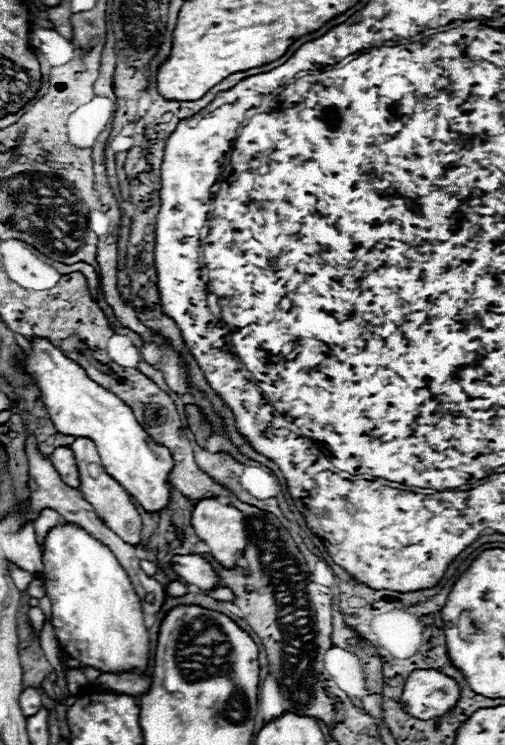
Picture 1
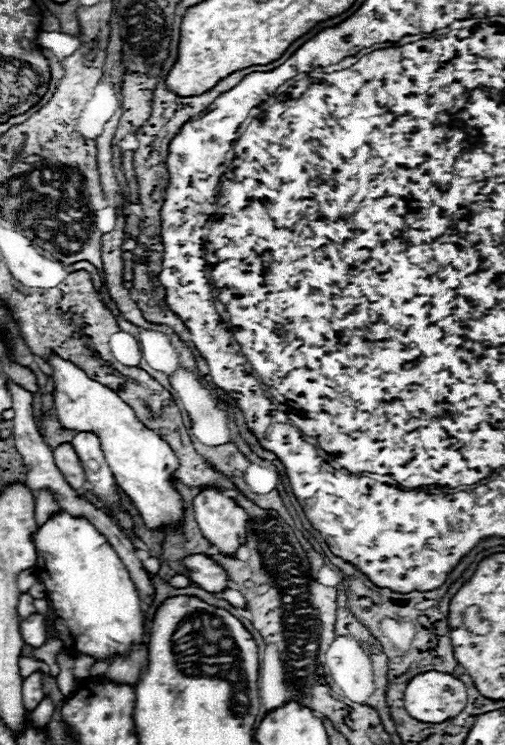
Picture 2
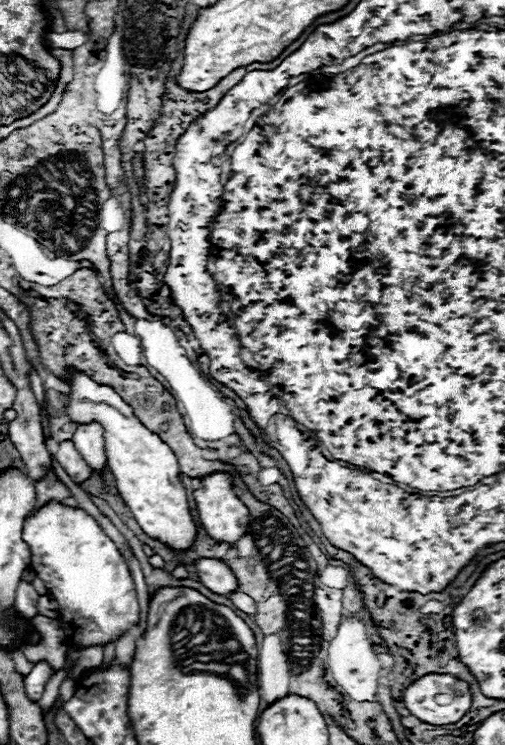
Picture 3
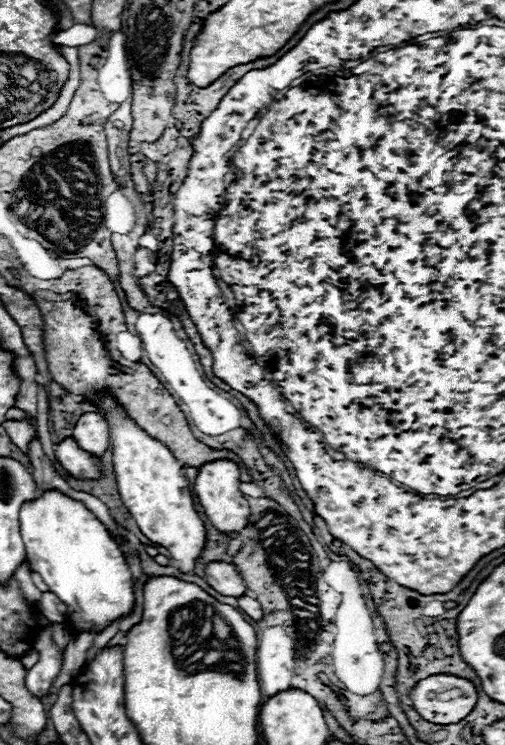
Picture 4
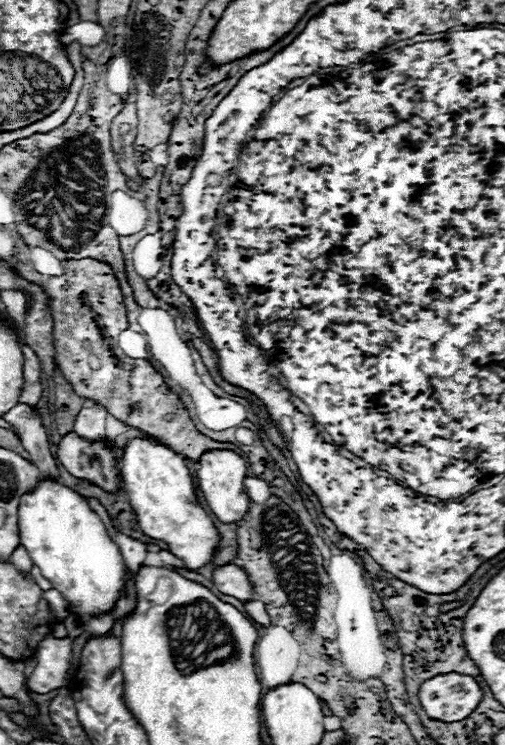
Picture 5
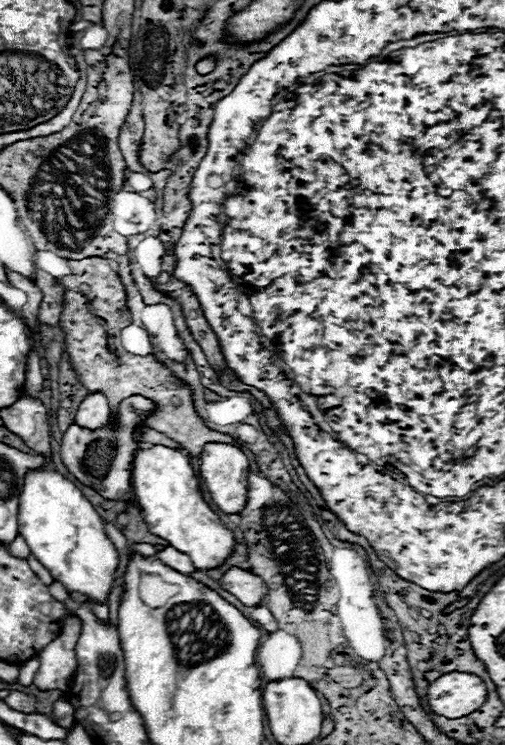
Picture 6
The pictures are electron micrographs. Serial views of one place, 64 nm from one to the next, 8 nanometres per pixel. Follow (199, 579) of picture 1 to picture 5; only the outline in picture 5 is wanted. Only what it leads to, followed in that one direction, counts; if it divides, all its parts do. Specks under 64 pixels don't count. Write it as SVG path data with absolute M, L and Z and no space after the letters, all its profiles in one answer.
M234 564L218 568L214 572L214 584L222 594L234 596L242 602L252 600L252 582L250 582L248 574L242 568L234 566Z

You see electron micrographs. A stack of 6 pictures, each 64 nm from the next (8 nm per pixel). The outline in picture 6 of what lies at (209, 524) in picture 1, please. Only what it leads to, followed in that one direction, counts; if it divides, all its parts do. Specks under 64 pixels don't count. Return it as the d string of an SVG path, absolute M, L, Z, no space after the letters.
M208 442L200 454L200 474L210 492L210 498L222 512L242 512L246 506L248 492L248 458L246 454L232 444Z

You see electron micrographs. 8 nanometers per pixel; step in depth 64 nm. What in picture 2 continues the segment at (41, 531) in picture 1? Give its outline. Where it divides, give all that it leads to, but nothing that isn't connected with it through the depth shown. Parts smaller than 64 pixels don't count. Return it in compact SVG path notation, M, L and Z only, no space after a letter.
M40 490L36 496L36 522L44 524L44 520L52 514L58 512L58 502L50 494L50 490Z

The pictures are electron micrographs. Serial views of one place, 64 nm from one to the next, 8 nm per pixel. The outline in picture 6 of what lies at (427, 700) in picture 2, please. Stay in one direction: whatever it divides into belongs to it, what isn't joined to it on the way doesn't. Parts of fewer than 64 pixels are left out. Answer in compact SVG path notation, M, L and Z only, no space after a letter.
M450 672L448 676L440 676L440 680L434 680L434 684L428 688L428 706L432 712L446 716L446 718L462 718L474 710L478 710L486 702L486 684L476 676L468 672Z

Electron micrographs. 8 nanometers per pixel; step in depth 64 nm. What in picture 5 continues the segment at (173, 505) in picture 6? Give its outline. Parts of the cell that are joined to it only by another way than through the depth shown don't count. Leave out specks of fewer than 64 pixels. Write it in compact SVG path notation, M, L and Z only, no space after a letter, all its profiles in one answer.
M134 438L124 446L120 470L124 478L124 492L138 516L142 532L150 538L166 542L168 550L182 558L188 570L198 570L210 564L214 552L220 548L222 536L210 514L198 504L194 478L186 466L186 458L164 444Z

